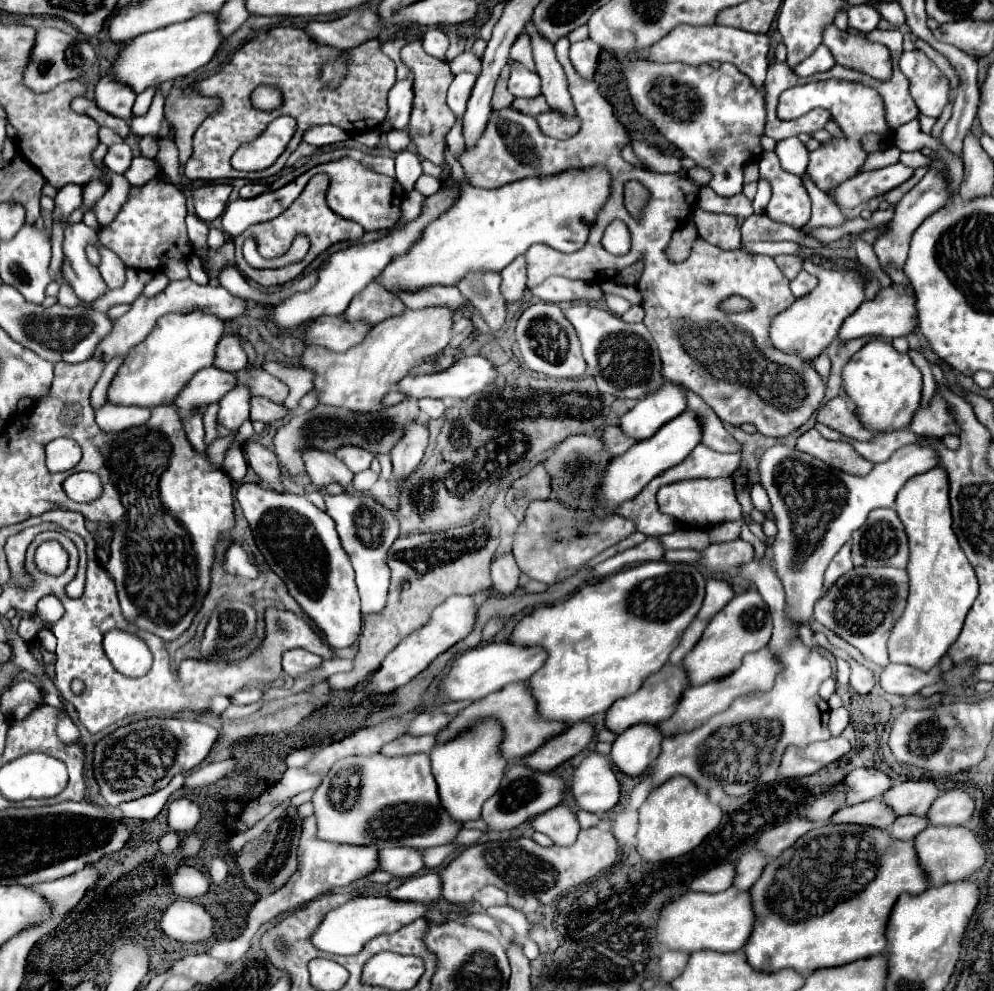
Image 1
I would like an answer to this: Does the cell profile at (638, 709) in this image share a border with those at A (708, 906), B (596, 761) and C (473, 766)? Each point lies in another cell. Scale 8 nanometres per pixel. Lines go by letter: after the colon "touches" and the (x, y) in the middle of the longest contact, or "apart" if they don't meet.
A: apart
B: apart
C: apart

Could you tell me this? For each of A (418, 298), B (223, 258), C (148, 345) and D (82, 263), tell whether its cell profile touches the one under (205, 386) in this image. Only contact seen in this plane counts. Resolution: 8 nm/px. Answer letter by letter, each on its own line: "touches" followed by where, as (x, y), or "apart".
A: apart
B: apart
C: touches (190, 380)
D: apart

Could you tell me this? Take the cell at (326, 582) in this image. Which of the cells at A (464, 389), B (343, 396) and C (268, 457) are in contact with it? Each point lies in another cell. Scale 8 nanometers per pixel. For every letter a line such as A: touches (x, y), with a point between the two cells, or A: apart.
A: apart
B: apart
C: touches (270, 488)

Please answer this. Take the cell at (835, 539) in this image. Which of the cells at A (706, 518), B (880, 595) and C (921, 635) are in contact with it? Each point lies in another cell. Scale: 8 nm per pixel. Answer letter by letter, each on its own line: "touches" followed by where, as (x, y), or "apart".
A: apart
B: touches (819, 599)
C: touches (909, 479)

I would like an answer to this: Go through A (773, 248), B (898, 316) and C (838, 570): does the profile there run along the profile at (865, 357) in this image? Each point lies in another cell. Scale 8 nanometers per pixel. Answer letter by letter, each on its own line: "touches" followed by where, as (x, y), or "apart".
A: apart
B: touches (882, 338)
C: apart

